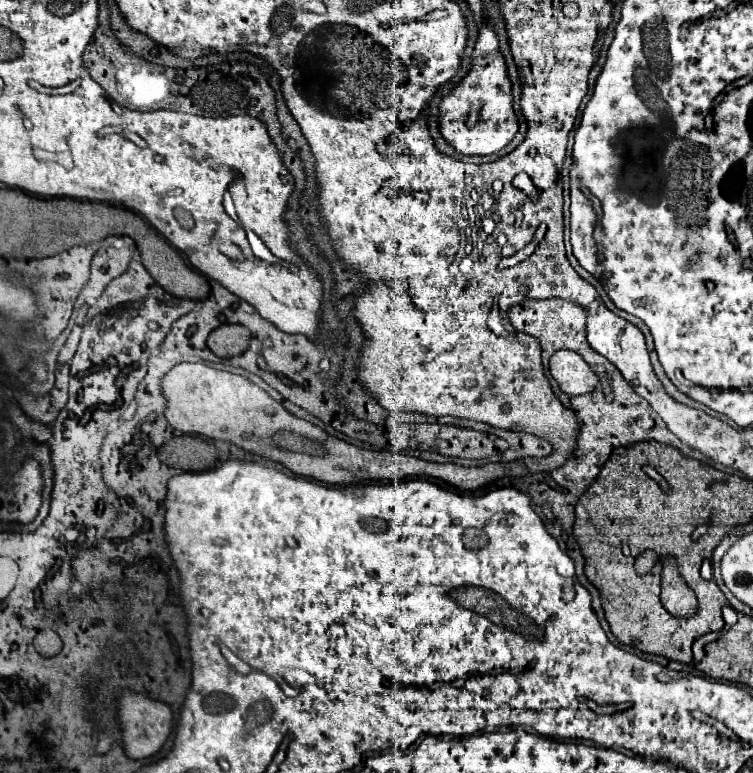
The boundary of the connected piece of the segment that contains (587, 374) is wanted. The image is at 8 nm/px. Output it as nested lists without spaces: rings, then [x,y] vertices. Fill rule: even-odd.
[[[558,350],[550,358],[550,376],[558,382],[560,390],[568,396],[580,396],[592,392],[600,378],[592,372],[592,368],[572,350]]]

